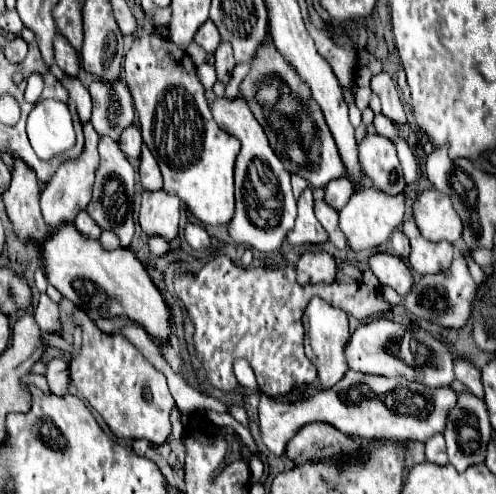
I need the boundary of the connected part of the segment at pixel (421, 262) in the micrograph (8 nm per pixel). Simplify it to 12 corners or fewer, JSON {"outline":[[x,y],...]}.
{"outline":[[415,221],[403,223],[411,241],[411,267],[419,275],[447,271],[455,249],[431,243]]}

